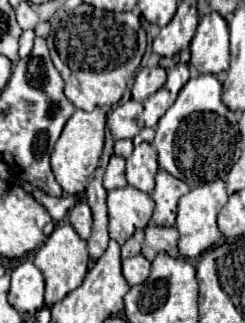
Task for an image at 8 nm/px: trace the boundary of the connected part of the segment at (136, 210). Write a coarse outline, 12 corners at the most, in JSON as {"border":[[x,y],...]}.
{"border":[[107,192],[109,236],[123,244],[151,220],[149,194]]}

